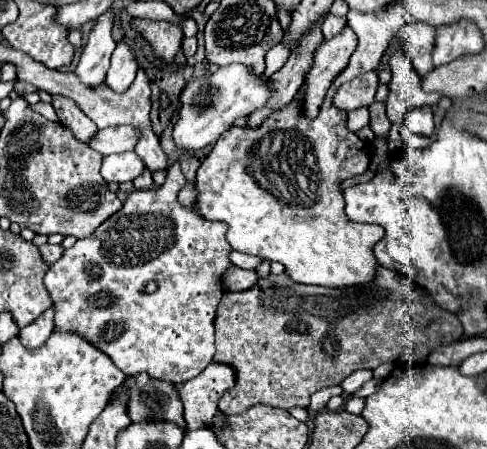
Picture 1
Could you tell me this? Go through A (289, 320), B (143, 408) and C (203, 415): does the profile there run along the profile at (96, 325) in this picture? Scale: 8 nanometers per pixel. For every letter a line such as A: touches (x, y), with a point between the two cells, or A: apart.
A: touches (214, 334)
B: touches (153, 377)
C: touches (197, 374)

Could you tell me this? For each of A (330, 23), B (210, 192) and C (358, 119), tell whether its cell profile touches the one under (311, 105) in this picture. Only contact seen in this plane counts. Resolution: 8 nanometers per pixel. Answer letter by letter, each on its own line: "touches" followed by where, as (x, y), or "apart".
A: touches (336, 34)
B: touches (332, 79)
C: apart

